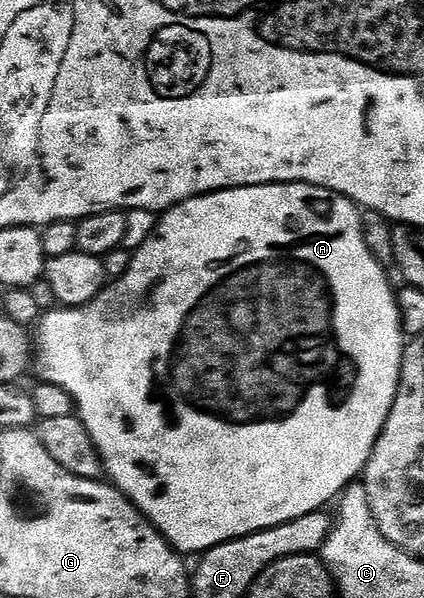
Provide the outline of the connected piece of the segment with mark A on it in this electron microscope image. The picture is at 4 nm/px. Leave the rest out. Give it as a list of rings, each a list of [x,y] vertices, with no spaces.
[[[264,184],[263,186],[231,188],[227,192],[212,192],[209,196],[196,196],[187,202],[175,205],[168,212],[160,213],[150,237],[143,242],[141,248],[133,252],[133,261],[131,266],[127,266],[127,274],[116,277],[95,299],[78,308],[57,306],[42,315],[35,328],[37,331],[37,336],[35,332],[35,372],[44,383],[59,386],[67,390],[67,394],[71,394],[76,415],[80,416],[87,426],[97,447],[97,453],[102,458],[104,471],[115,487],[153,523],[154,528],[173,545],[178,553],[202,554],[209,548],[217,547],[229,540],[239,539],[241,536],[263,531],[265,528],[277,527],[293,519],[303,518],[304,515],[312,512],[322,511],[328,500],[336,501],[341,493],[364,473],[365,463],[368,462],[371,450],[391,414],[391,406],[397,397],[397,387],[401,377],[403,351],[401,315],[397,309],[395,288],[389,285],[385,272],[386,269],[374,258],[371,250],[367,250],[367,242],[363,242],[361,212],[358,205],[337,192],[326,188],[313,188],[309,184]]]

